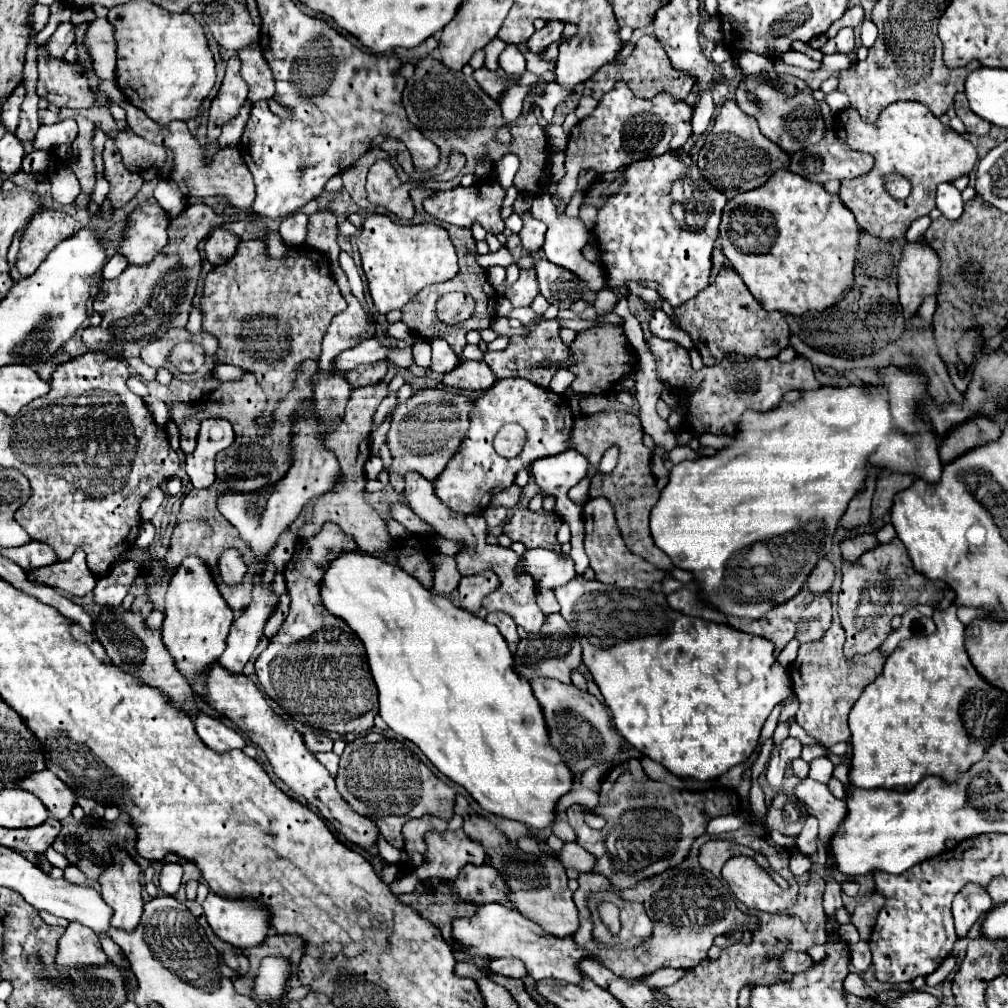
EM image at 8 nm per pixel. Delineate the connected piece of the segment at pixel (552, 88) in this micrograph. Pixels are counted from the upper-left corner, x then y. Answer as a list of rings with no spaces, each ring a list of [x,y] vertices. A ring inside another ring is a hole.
[[[548,83],[544,97],[540,97],[540,99],[536,101],[536,105],[542,109],[544,119],[550,121],[552,115],[554,115],[552,109],[554,109],[558,103],[562,103],[572,91],[574,91],[574,89],[560,89],[560,85],[556,85],[556,83]]]

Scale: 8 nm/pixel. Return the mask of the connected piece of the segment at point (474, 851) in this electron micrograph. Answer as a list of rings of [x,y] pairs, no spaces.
[[[458,829],[458,831],[444,831],[444,833],[432,831],[432,833],[428,833],[428,837],[426,837],[426,845],[428,845],[428,853],[424,855],[426,863],[424,863],[422,867],[414,869],[411,873],[389,884],[391,891],[395,895],[413,892],[419,880],[430,879],[430,877],[438,877],[438,879],[444,879],[444,881],[452,881],[452,879],[460,873],[460,869],[462,869],[464,865],[468,865],[468,863],[472,863],[472,865],[482,865],[482,863],[486,861],[486,853],[484,853],[482,845],[476,843],[476,841],[472,841],[462,829]]]

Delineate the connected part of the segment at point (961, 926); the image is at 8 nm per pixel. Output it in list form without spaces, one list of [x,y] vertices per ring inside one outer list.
[[[978,883],[964,885],[964,889],[958,891],[958,895],[954,897],[954,903],[952,903],[952,915],[956,921],[958,937],[964,937],[968,933],[968,929],[982,915],[988,913],[990,907],[992,907],[992,901],[982,885],[978,885]]]

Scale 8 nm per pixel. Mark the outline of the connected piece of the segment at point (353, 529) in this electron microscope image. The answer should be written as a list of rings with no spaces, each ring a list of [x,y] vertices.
[[[386,381],[352,389],[348,405],[346,405],[344,419],[340,421],[340,427],[336,431],[328,433],[328,439],[326,439],[328,449],[332,449],[334,455],[338,457],[340,469],[344,473],[344,481],[334,491],[330,491],[332,493],[330,497],[320,497],[318,499],[316,507],[314,507],[312,521],[304,529],[300,529],[298,537],[310,537],[314,531],[318,533],[320,527],[326,521],[332,521],[346,535],[350,535],[362,551],[366,551],[366,553],[386,553],[386,551],[390,551],[390,547],[394,543],[394,537],[388,533],[386,523],[372,511],[372,507],[362,497],[364,485],[366,485],[364,463],[370,459],[370,447],[362,447],[362,445],[368,445],[368,435],[370,435],[370,427],[372,427],[372,419],[374,419],[376,407],[380,405],[380,401],[386,395],[388,395],[388,383]]]

